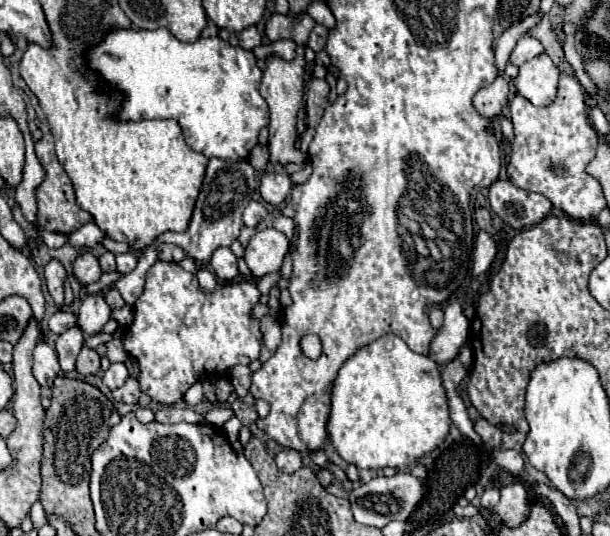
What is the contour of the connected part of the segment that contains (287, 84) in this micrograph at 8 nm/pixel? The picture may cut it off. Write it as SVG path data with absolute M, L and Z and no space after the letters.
M305 46L297 47L297 56L294 61L284 61L276 55L270 55L266 59L266 69L264 77L260 83L260 95L266 99L270 107L270 161L272 163L302 163L306 155L296 149L296 115L298 109L302 107L304 99L304 58Z

